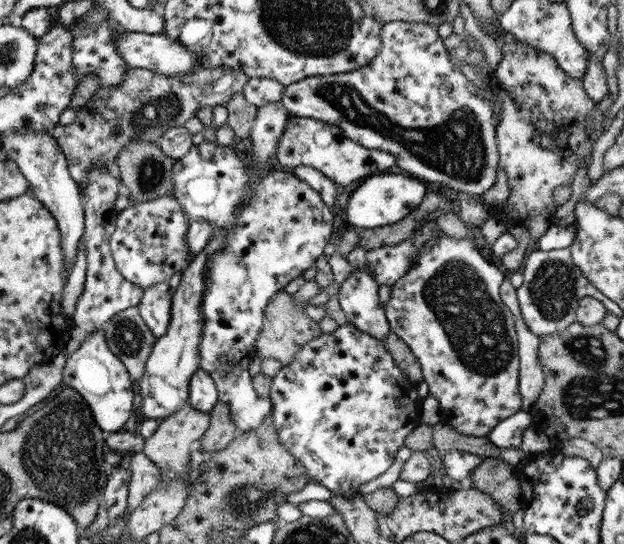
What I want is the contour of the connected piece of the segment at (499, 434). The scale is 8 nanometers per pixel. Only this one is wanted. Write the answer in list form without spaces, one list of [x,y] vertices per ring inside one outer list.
[[[521,409],[495,426],[493,431],[487,435],[488,440],[499,448],[520,448],[523,443],[523,433],[527,431],[530,423],[531,416]]]

